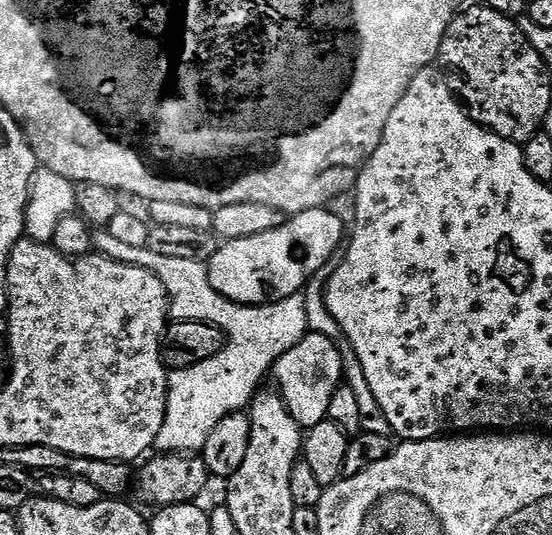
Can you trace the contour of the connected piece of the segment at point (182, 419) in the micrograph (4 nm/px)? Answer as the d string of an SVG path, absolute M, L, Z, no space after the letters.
M100 233L95 236L97 252L126 265L138 265L150 269L166 285L173 320L202 321L220 328L224 333L224 348L214 357L198 365L190 365L174 371L168 377L168 408L162 429L156 438L155 450L160 453L200 453L206 445L206 437L226 417L235 411L244 411L261 390L264 374L271 372L279 361L298 341L309 334L306 317L306 301L303 294L291 295L277 303L261 307L242 307L231 303L222 293L210 285L208 268L196 259L184 255L163 255L152 251L151 246L122 245L113 235Z

